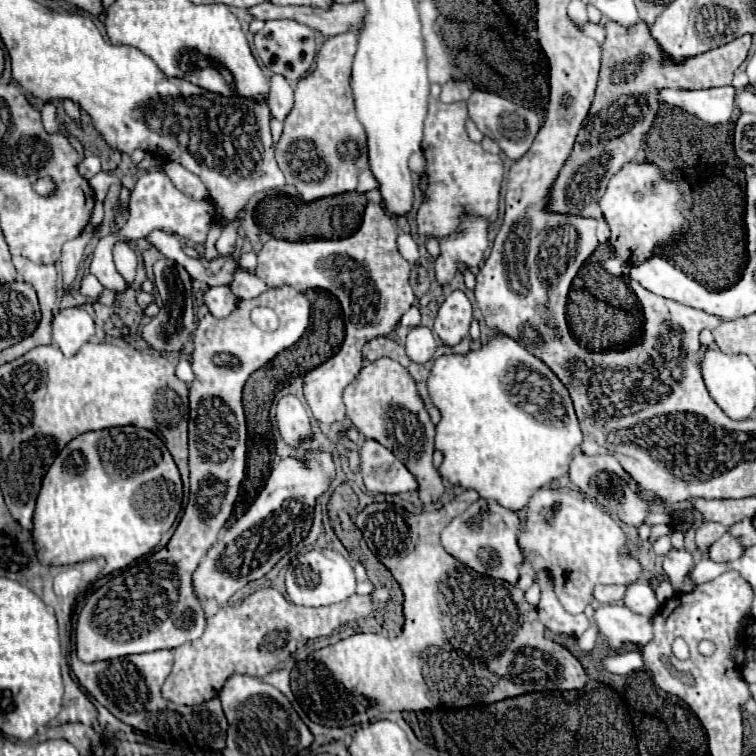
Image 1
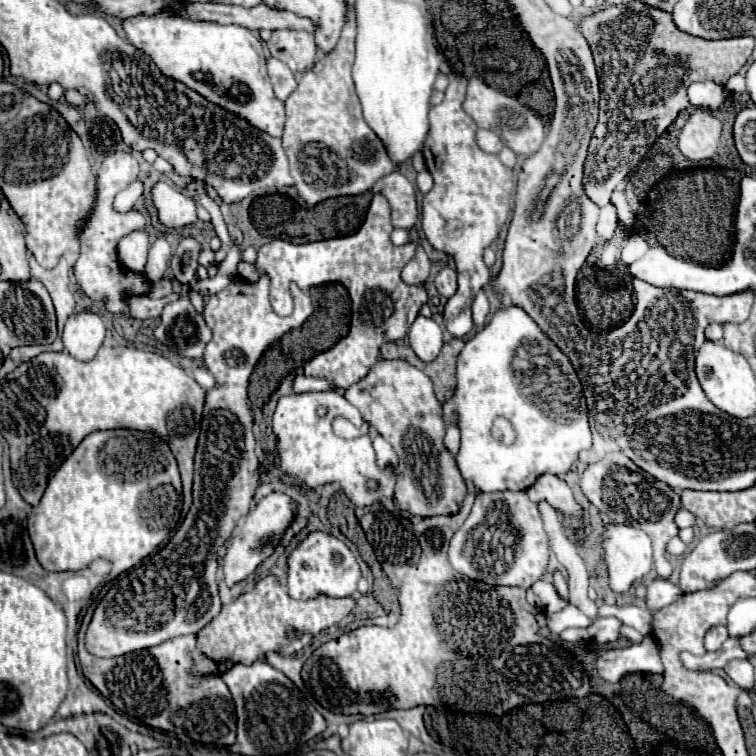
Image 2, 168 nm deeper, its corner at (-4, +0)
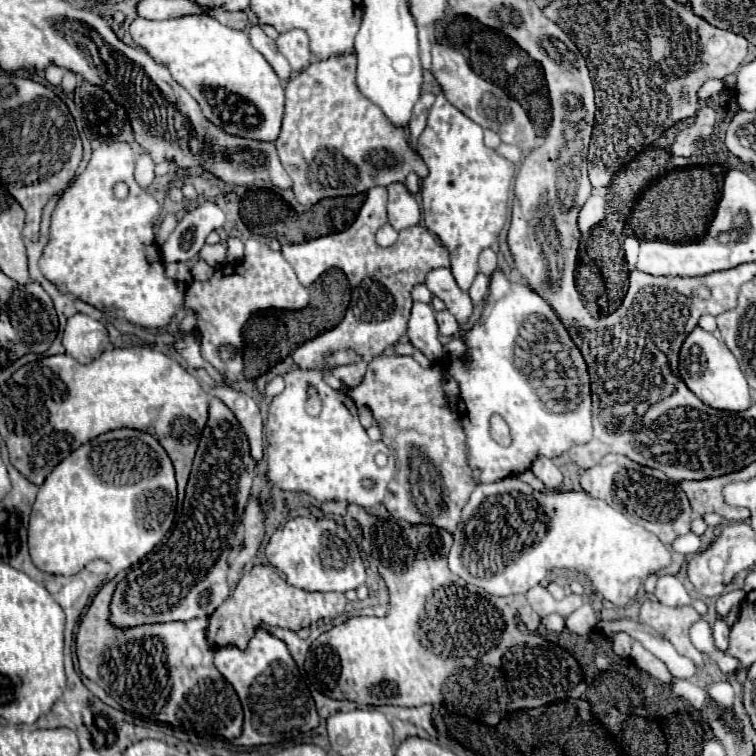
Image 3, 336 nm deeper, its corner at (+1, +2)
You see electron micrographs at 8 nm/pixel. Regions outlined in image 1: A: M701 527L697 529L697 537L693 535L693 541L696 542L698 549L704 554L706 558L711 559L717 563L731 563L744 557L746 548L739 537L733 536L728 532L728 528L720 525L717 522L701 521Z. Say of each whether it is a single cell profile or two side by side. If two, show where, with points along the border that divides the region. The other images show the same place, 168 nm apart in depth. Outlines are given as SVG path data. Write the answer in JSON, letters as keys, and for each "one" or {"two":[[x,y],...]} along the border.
{"A":{"two":[[727,532],[718,538],[707,549],[705,554]]}}

